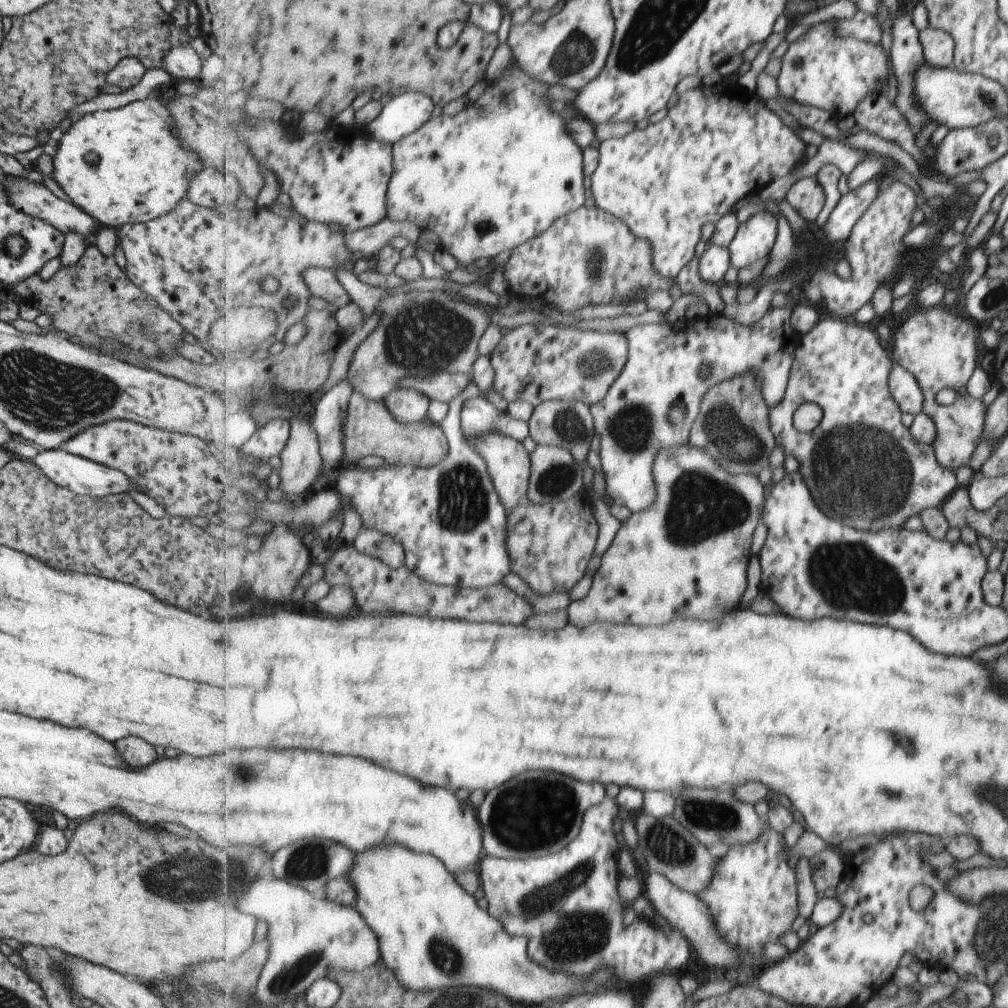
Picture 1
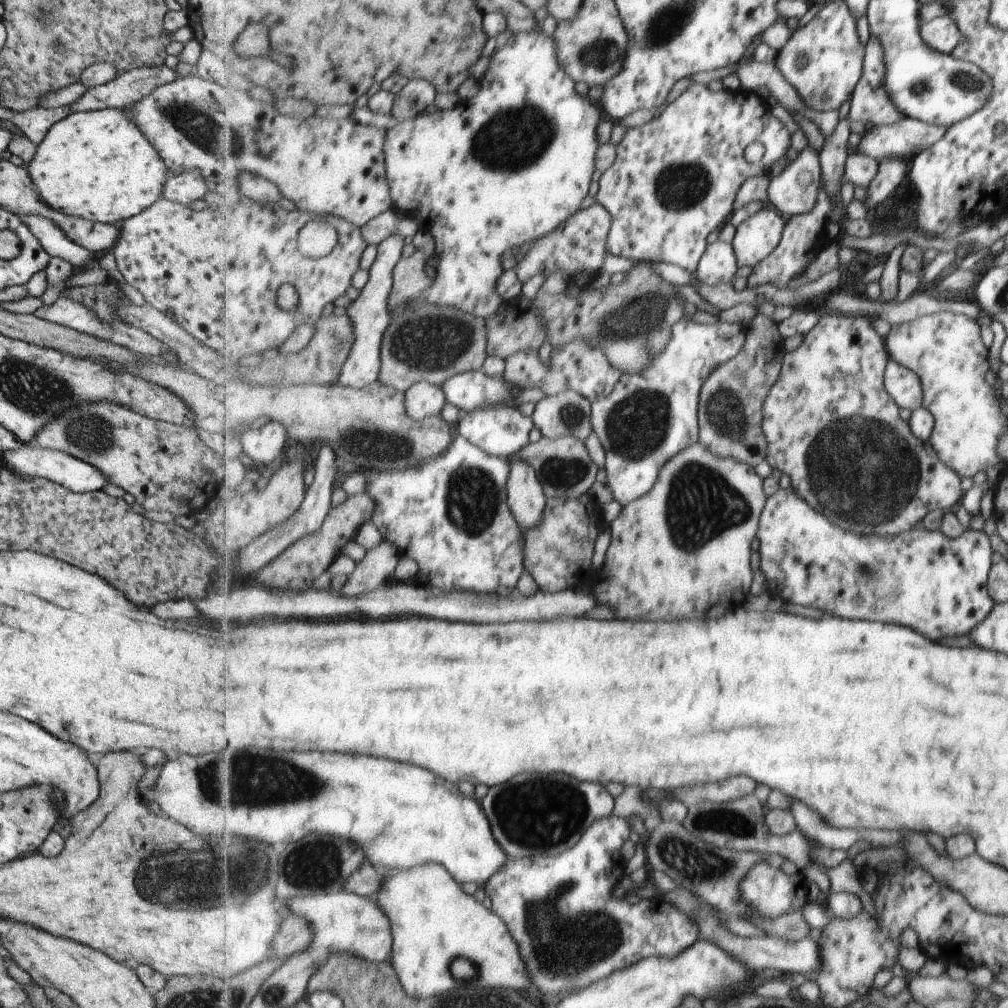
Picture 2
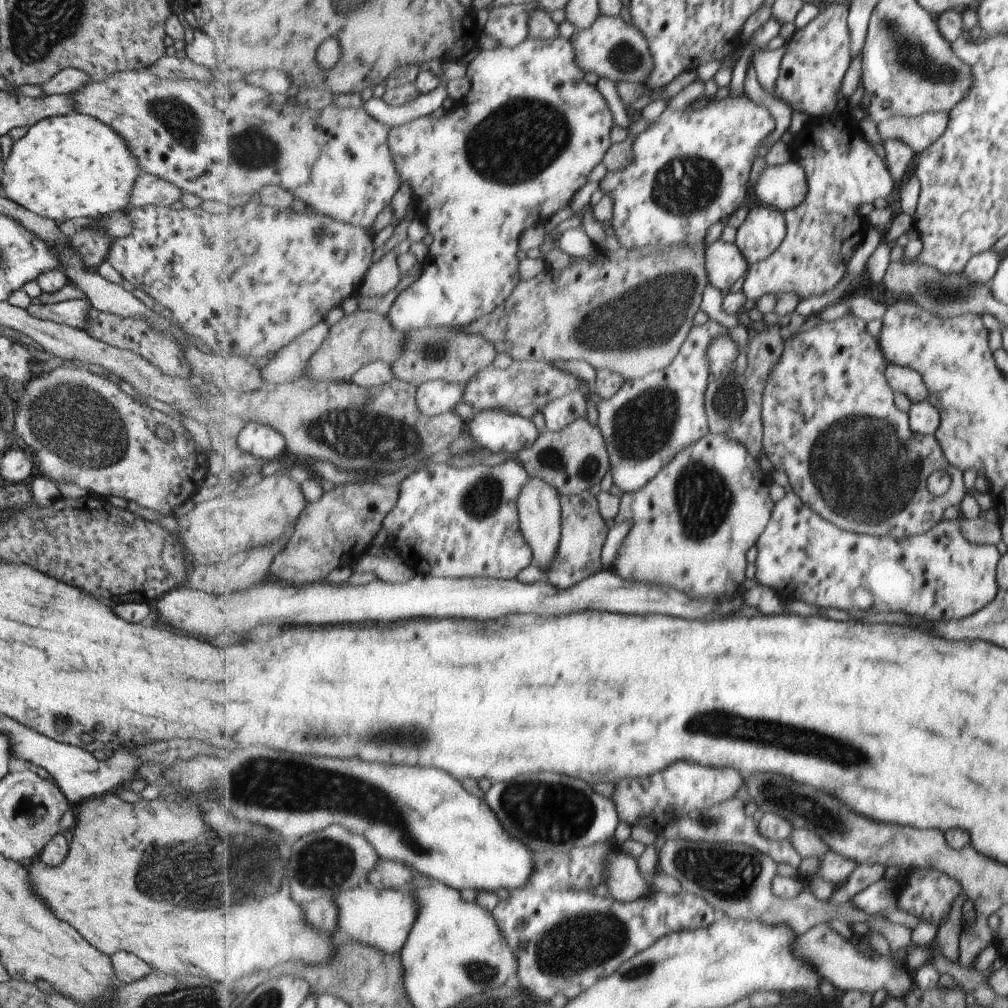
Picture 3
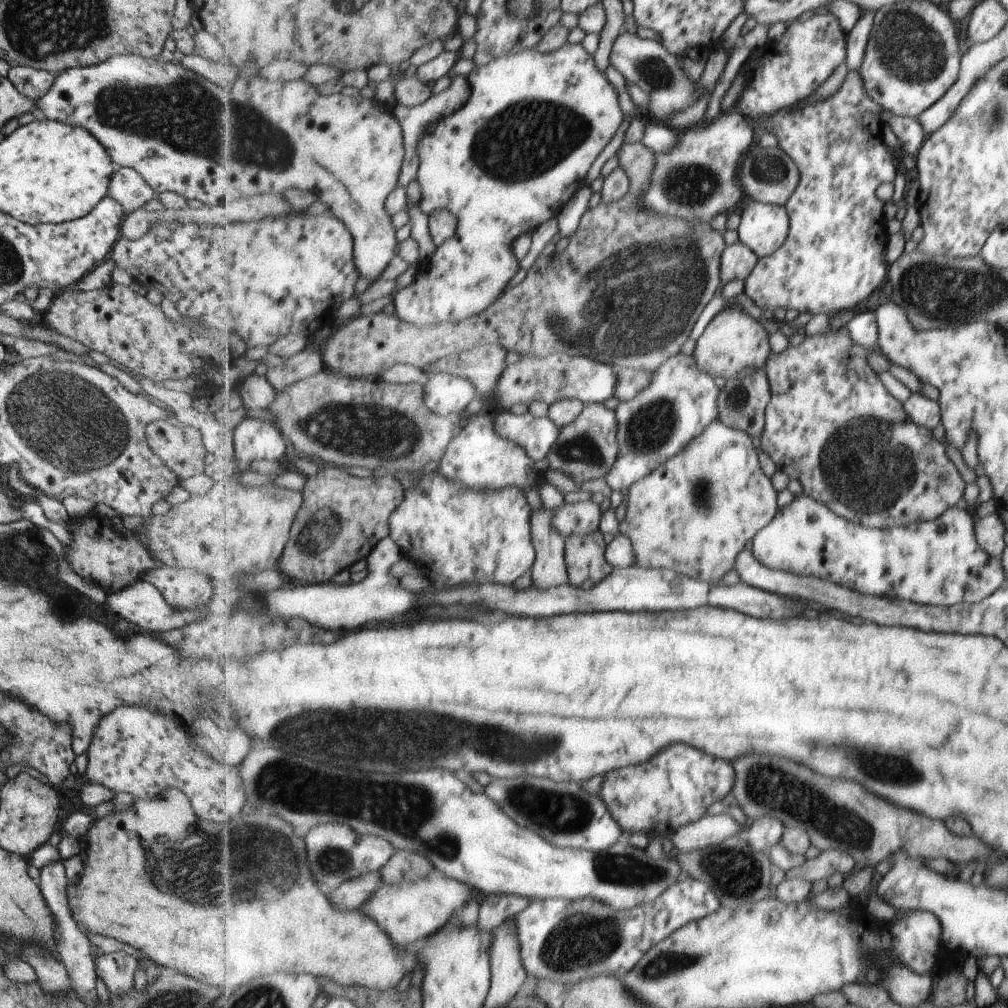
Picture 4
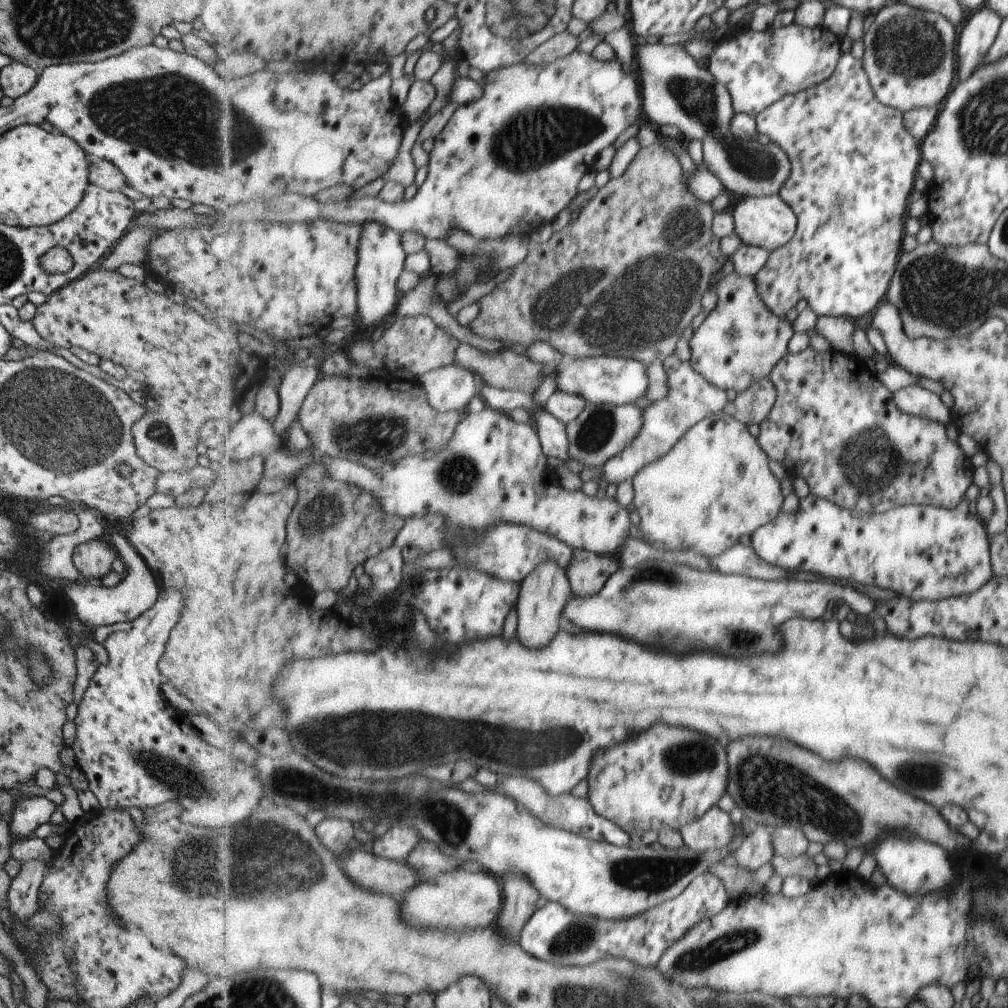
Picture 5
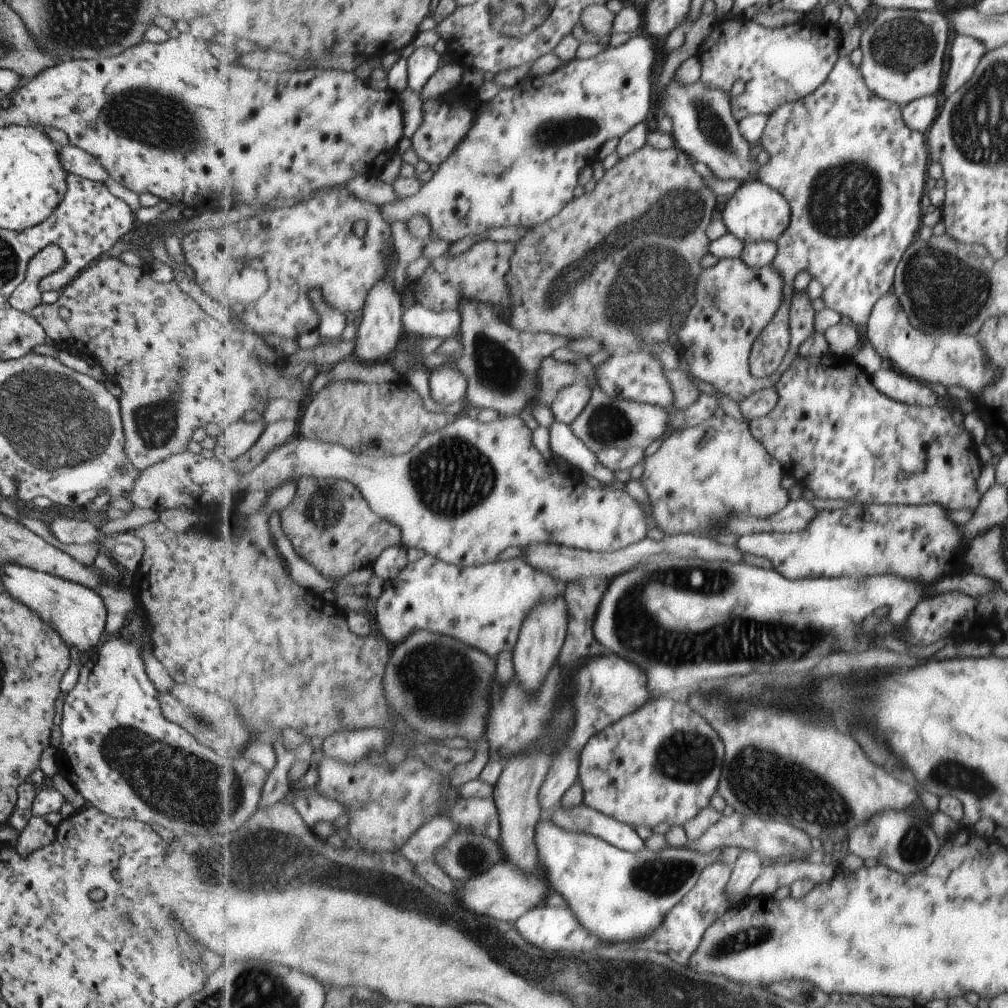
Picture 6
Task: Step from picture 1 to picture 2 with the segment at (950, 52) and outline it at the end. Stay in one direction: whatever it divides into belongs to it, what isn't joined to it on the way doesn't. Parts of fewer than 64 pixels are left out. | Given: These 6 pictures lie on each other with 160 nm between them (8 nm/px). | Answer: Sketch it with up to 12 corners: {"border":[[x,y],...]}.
{"border":[[948,15],[922,22],[921,39],[950,55],[961,39]]}

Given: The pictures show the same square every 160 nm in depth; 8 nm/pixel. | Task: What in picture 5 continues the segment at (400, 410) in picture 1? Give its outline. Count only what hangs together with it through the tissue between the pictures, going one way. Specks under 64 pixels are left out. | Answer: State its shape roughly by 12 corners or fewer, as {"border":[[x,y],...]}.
{"border":[[456,364],[422,375],[433,407],[469,408],[475,372]]}

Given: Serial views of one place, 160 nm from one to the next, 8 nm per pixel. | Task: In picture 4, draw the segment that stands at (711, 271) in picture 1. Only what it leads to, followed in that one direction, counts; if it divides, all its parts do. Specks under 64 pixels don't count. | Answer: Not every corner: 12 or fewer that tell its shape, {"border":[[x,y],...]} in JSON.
{"border":[[742,241],[721,260],[723,286],[746,280],[761,258]]}

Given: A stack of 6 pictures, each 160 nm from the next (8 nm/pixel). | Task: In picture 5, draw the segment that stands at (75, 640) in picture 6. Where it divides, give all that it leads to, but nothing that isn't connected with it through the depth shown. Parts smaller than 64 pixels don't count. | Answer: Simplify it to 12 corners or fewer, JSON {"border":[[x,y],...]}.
{"border":[[107,528],[127,573],[114,588],[73,583],[64,594],[87,627],[133,622],[157,601],[153,572]]}

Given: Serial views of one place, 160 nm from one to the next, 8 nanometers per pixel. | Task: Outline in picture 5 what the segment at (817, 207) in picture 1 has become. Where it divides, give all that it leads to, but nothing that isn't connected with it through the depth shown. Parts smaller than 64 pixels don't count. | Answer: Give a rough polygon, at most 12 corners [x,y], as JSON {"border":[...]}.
{"border":[[638,46],[644,108],[702,140],[746,198],[793,173],[778,143],[736,136],[730,90],[684,46]]}

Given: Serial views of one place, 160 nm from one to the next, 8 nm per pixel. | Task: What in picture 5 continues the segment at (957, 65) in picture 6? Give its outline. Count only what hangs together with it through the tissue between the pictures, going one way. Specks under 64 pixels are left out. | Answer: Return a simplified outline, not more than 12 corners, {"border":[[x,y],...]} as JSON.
{"border":[[987,5],[969,15],[958,43],[960,81],[996,42],[1004,18]]}

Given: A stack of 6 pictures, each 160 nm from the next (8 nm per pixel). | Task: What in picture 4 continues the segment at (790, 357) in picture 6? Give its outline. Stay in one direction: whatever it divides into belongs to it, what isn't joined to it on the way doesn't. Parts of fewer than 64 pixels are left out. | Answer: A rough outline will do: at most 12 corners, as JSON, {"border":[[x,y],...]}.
{"border":[[741,307],[722,311],[697,341],[714,378],[768,366],[769,331]]}

